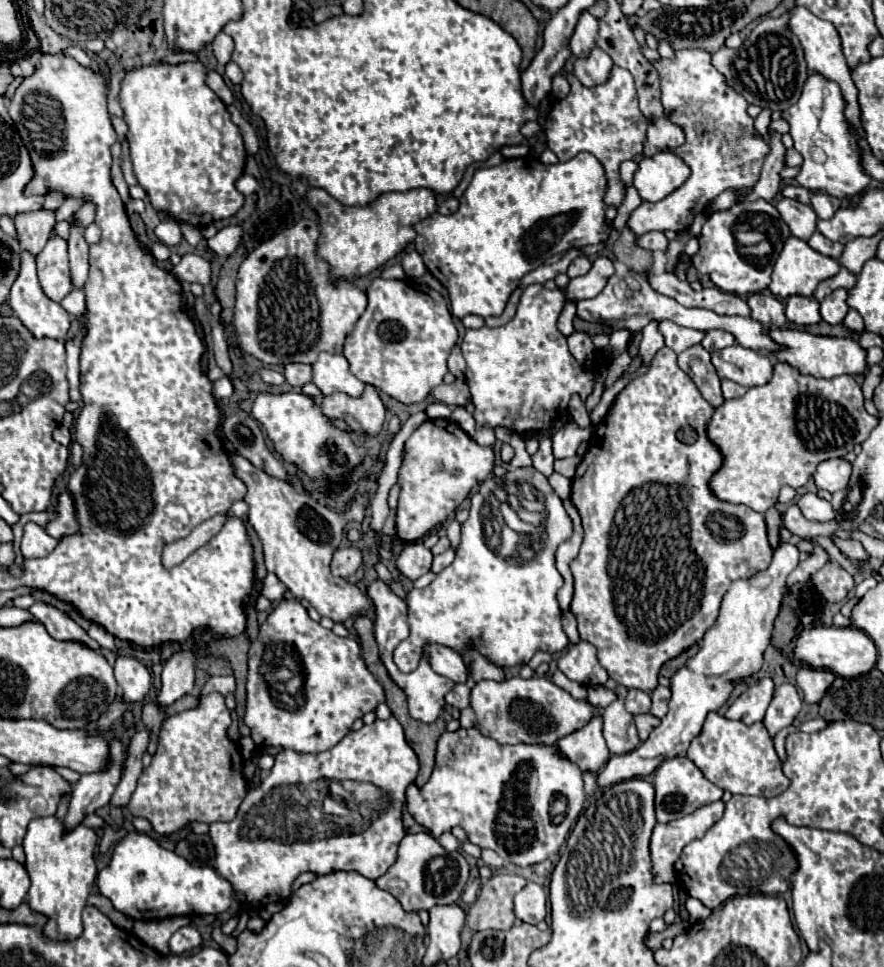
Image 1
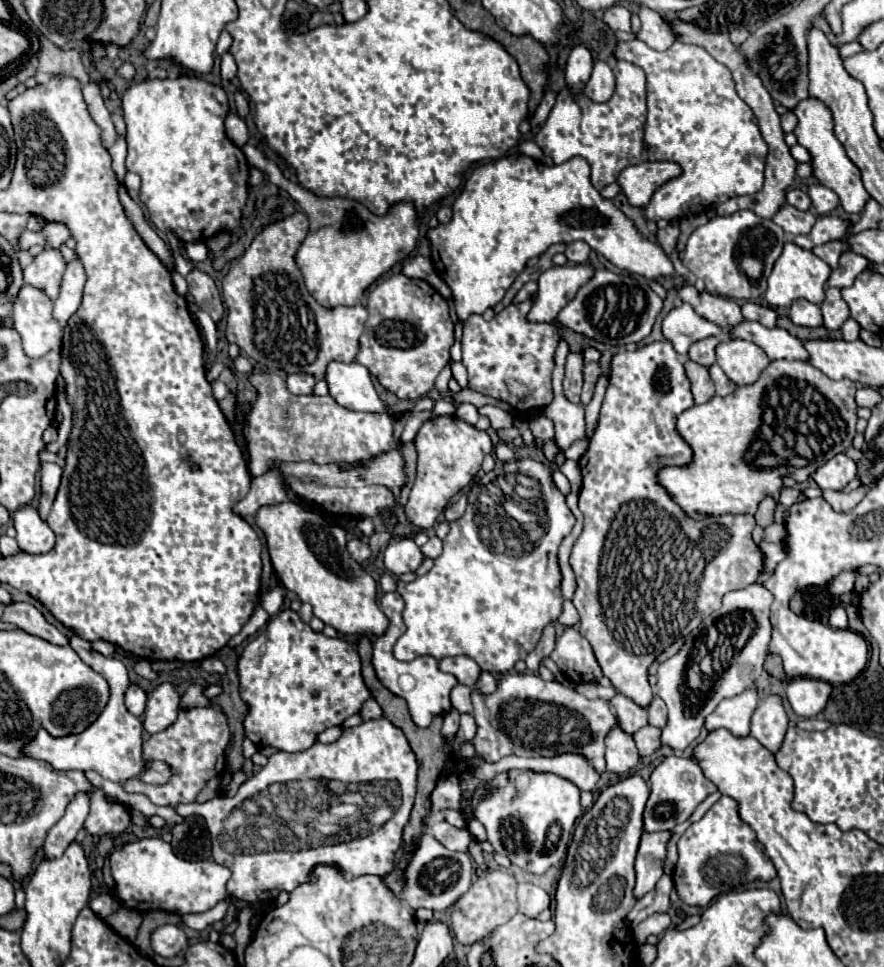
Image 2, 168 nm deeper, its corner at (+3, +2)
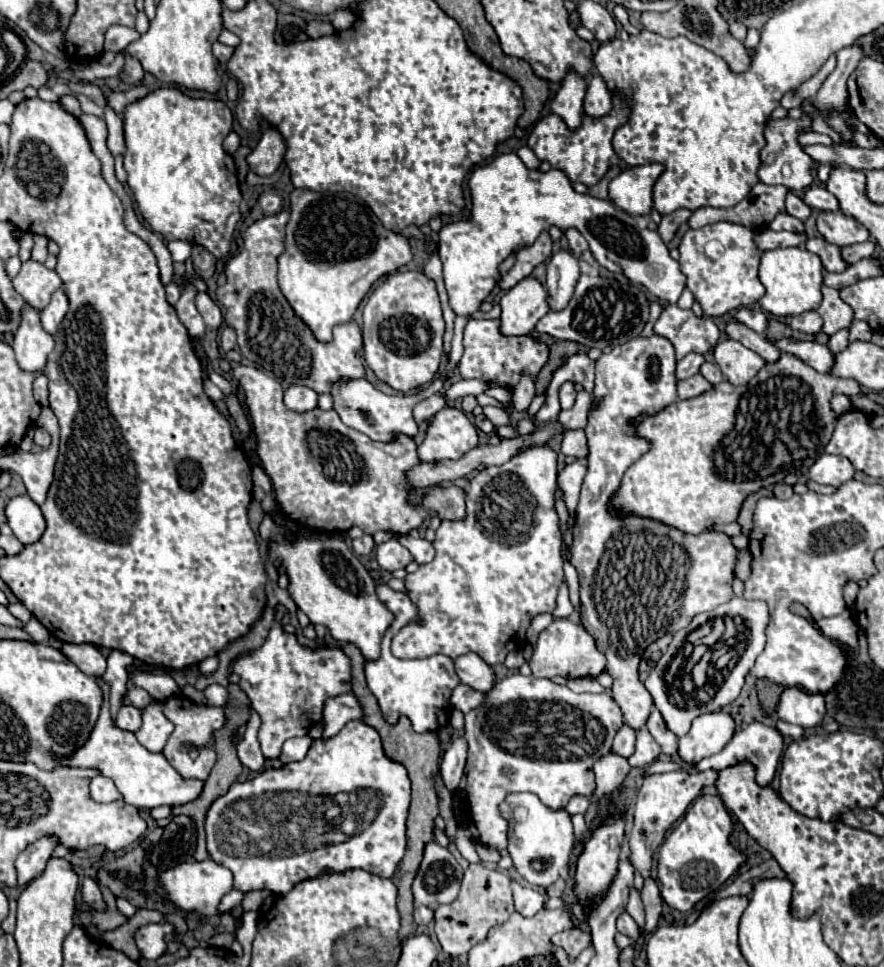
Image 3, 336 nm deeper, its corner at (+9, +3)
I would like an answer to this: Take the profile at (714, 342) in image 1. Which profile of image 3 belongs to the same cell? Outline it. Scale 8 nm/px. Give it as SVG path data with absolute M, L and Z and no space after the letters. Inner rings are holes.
M688 354L686 358L682 358L676 364L676 380L686 380L686 378L698 374L702 362L704 362L704 356L702 354Z

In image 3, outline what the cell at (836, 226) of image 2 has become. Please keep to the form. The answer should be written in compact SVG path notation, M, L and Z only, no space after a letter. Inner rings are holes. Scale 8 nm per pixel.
M770 228L758 232L754 236L754 244L766 252L766 250L774 250L774 248L786 248L786 246L798 246L806 242L806 234L794 234L794 232L774 232Z

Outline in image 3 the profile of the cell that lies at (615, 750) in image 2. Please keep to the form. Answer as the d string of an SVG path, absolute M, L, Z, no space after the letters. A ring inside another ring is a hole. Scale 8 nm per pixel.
M608 754L604 758L600 758L594 764L594 778L596 778L596 788L590 796L592 804L598 804L602 798L610 796L616 788L622 786L626 774L630 772L630 764L626 758L618 756L618 754Z

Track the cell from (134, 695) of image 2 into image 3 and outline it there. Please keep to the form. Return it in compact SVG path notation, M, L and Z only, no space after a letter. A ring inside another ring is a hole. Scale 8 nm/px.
M122 706L120 712L118 712L118 718L116 718L116 726L120 730L130 730L130 732L138 732L142 724L142 716L140 716L140 710L134 708L134 706Z

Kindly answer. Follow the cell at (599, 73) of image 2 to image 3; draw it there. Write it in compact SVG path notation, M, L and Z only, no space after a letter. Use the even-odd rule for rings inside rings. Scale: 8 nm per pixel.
M592 76L584 96L584 114L590 118L602 118L612 110L612 94L600 76Z

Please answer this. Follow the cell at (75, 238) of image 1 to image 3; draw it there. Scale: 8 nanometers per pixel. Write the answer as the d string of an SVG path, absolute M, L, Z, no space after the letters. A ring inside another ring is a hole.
M60 288L60 290L56 290L56 292L52 294L50 304L40 312L42 328L44 328L48 334L54 334L54 332L58 330L64 314L66 314L66 310L68 310L68 298L66 298L64 290Z

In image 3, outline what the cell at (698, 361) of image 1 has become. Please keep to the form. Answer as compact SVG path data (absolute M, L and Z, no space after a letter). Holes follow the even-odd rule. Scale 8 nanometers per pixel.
M696 374L692 378L686 378L686 380L678 382L678 398L688 400L688 398L694 398L694 396L710 390L710 388L712 388L712 384L702 374Z

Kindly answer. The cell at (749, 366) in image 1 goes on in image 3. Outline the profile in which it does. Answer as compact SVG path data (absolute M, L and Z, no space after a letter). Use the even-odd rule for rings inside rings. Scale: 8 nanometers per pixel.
M732 338L716 344L714 360L720 366L724 378L736 386L750 382L750 378L754 378L754 374L758 374L758 370L762 370L762 366L766 364L756 352L748 350Z

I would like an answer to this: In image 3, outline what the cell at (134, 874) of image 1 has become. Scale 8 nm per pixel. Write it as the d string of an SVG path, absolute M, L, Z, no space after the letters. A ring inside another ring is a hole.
M206 858L202 862L192 862L192 864L178 864L172 870L160 872L160 896L172 900L178 908L186 912L194 912L198 918L210 918L218 916L218 906L224 894L232 890L232 874L228 868L216 864L214 860Z

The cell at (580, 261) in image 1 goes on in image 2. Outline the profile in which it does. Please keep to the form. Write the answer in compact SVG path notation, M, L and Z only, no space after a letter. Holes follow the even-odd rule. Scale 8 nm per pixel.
M574 241L566 249L566 257L570 263L586 263L588 255L590 255L590 247L584 241Z

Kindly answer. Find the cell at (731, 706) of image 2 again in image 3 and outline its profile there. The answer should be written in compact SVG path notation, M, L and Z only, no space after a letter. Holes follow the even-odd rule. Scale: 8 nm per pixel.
M724 712L702 714L694 718L686 736L678 738L678 756L686 764L698 764L702 758L720 752L734 736L734 720Z

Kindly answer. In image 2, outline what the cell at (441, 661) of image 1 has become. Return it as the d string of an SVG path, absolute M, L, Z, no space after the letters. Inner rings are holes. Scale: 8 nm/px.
M444 657L438 661L440 663L440 671L450 673L458 679L458 683L466 685L466 687L474 687L478 675L480 675L480 667L476 661L472 661L470 657Z

